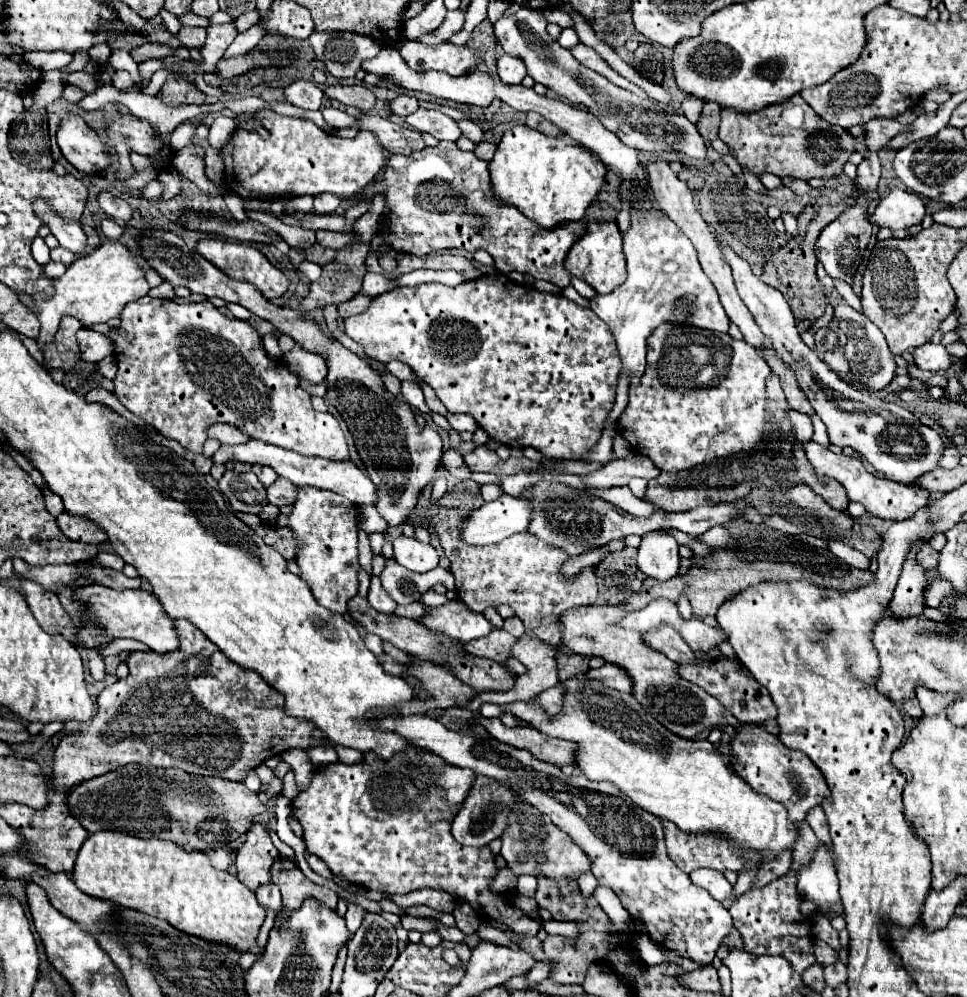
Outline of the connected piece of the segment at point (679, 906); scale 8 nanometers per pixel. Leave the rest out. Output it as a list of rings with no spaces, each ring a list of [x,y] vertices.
[[[427,715],[381,719],[381,727],[405,735],[413,745],[439,755],[449,765],[469,767],[475,775],[485,775],[509,785],[523,801],[549,815],[557,827],[563,827],[563,831],[575,839],[575,843],[593,859],[591,873],[597,877],[599,885],[617,893],[621,905],[631,917],[637,917],[655,943],[697,965],[709,965],[713,961],[723,937],[733,929],[733,919],[719,901],[705,889],[693,885],[689,875],[669,859],[663,825],[657,815],[637,807],[611,783],[589,781],[583,773],[567,777],[559,767],[539,761],[527,749],[505,745],[493,737],[475,739],[451,731]]]

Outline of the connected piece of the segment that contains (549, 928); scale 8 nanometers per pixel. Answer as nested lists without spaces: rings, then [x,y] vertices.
[[[547,921],[543,929],[549,935],[563,935],[563,937],[569,937],[569,939],[577,939],[577,937],[571,937],[573,929],[577,929],[577,933],[579,933],[579,927],[577,927],[575,921]]]

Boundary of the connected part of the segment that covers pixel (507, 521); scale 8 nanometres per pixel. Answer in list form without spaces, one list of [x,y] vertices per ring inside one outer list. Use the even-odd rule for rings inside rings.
[[[503,493],[491,503],[475,509],[461,527],[463,539],[471,545],[499,543],[515,533],[527,531],[535,507],[527,497],[513,497]]]

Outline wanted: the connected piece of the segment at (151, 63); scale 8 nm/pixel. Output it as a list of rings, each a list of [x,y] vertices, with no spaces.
[[[149,59],[149,61],[145,61],[145,63],[141,63],[139,65],[139,73],[141,73],[141,79],[149,79],[159,67],[163,67],[161,65],[163,63],[163,59]]]

